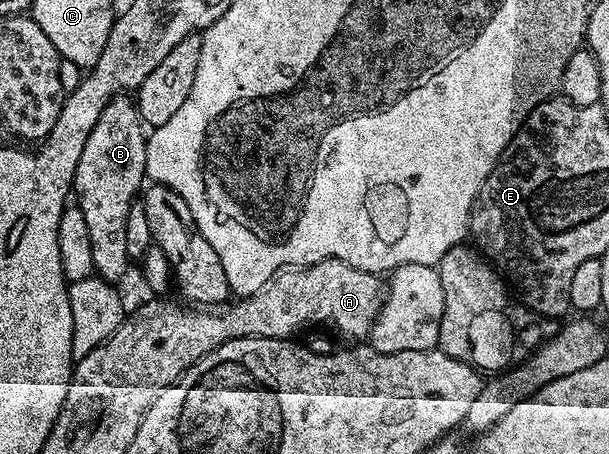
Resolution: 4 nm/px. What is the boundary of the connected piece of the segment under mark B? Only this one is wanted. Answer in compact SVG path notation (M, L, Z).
M121 93L102 109L102 117L90 129L78 169L72 178L75 206L80 208L90 232L90 254L94 257L93 272L99 278L117 281L128 271L130 260L126 253L126 217L137 202L146 183L146 127L136 108L133 96Z

